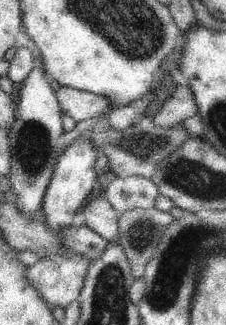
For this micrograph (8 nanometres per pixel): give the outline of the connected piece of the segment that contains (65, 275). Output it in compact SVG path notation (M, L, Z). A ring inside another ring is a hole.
M57 255L27 266L27 277L40 295L54 307L65 309L82 292L90 260L87 255Z

